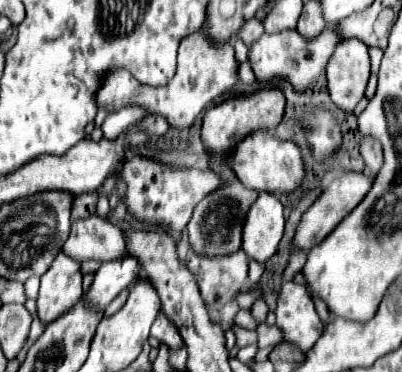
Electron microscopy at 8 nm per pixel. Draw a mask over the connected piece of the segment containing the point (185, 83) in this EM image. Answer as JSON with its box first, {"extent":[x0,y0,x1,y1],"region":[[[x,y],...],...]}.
{"extent":[96,29,240,129],"region":[[[204,29],[184,37],[180,41],[176,70],[176,77],[172,79],[172,83],[168,83],[164,87],[142,85],[126,69],[112,71],[102,81],[100,89],[96,91],[96,105],[98,105],[98,109],[106,109],[108,113],[136,105],[146,111],[164,115],[168,119],[170,127],[174,127],[174,129],[186,129],[210,105],[210,101],[214,97],[222,95],[224,91],[232,91],[240,83],[234,47],[230,43],[212,45],[212,39],[208,37],[208,33]]]}

